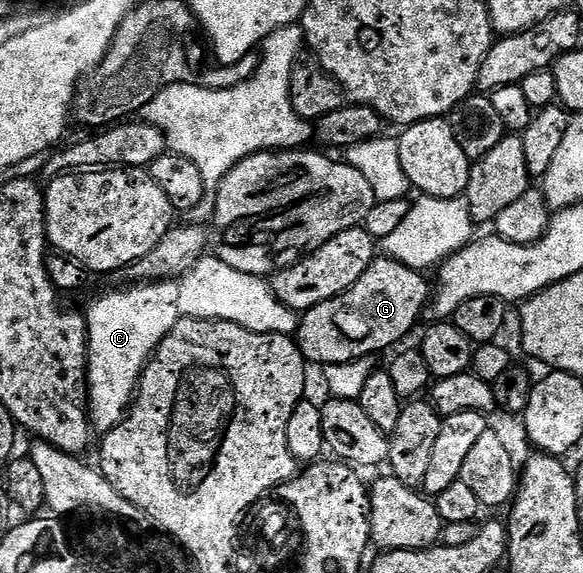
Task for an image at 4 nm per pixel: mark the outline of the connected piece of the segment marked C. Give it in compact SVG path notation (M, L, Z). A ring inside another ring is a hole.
M156 281L115 289L95 303L95 316L89 319L89 414L96 428L106 433L127 418L137 394L139 379L161 341L179 323L179 283Z

